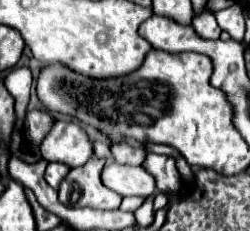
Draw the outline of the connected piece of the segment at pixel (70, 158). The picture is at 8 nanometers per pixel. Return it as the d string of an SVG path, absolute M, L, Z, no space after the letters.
M58 120L40 144L42 156L48 162L62 162L70 168L84 166L94 154L88 134L74 122Z

